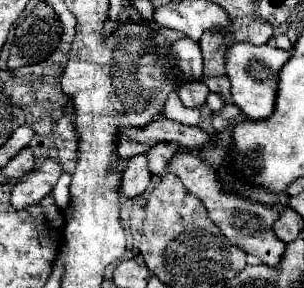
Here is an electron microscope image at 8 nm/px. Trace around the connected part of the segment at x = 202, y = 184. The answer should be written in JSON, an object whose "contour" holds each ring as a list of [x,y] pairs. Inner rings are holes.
{"contour":[[[178,153],[168,163],[168,171],[176,173],[182,179],[184,187],[206,205],[210,219],[220,227],[220,231],[226,235],[226,239],[234,247],[240,247],[244,253],[258,257],[262,263],[266,263],[270,267],[278,267],[278,263],[282,259],[282,251],[286,251],[286,243],[282,243],[272,231],[272,225],[278,219],[278,211],[274,211],[272,207],[266,207],[266,205],[246,201],[238,195],[224,193],[222,185],[216,179],[216,171],[212,167],[208,167],[206,163],[202,163],[196,155]]]}

